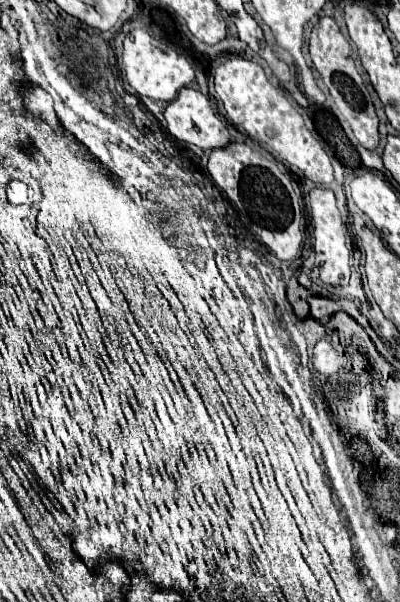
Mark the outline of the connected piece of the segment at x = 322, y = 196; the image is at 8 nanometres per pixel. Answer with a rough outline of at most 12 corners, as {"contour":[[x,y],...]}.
{"contour":[[329,188],[309,192],[315,266],[331,286],[349,282],[347,230]]}

